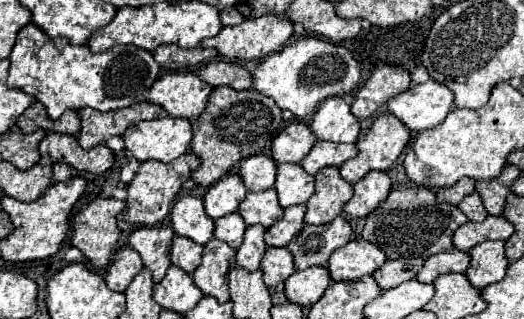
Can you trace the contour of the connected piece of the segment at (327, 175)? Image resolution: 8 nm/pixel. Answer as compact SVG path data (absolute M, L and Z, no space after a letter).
M332 166L322 168L314 180L316 190L306 202L304 224L328 224L342 212L342 206L350 200L350 194L354 194L354 190L352 184L340 176L338 168Z

